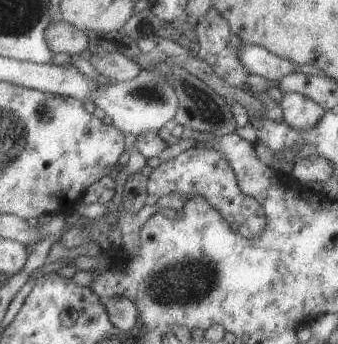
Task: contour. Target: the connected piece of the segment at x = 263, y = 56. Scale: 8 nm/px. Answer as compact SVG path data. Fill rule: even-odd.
M239 45L237 49L237 59L241 67L249 71L249 75L259 75L267 81L279 81L285 75L293 73L293 63L287 59L281 59L273 55L271 51L259 47L259 45Z

